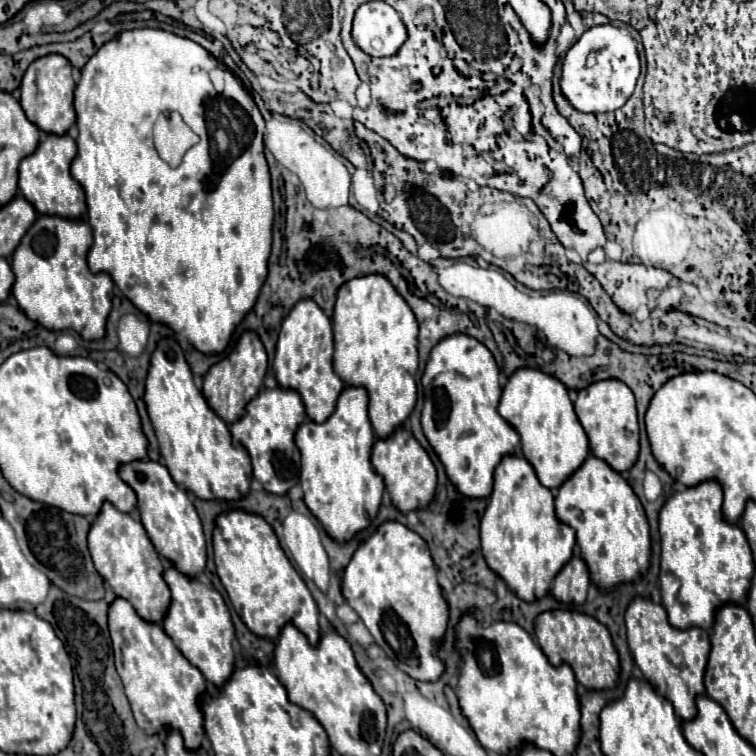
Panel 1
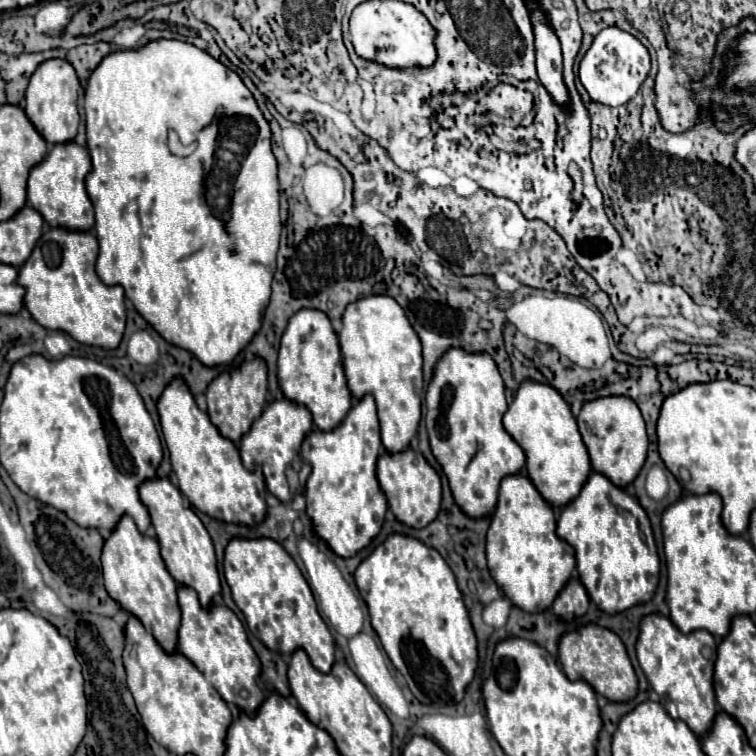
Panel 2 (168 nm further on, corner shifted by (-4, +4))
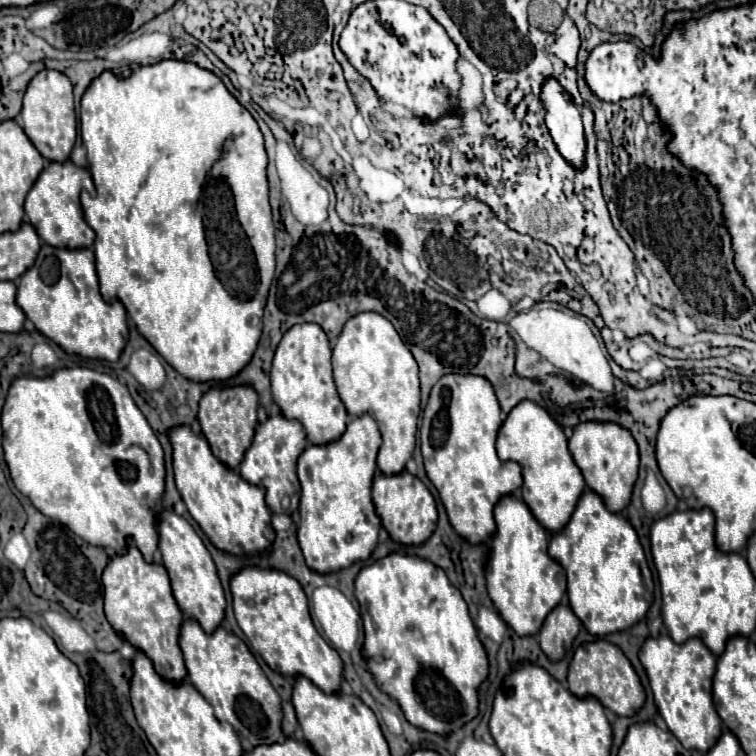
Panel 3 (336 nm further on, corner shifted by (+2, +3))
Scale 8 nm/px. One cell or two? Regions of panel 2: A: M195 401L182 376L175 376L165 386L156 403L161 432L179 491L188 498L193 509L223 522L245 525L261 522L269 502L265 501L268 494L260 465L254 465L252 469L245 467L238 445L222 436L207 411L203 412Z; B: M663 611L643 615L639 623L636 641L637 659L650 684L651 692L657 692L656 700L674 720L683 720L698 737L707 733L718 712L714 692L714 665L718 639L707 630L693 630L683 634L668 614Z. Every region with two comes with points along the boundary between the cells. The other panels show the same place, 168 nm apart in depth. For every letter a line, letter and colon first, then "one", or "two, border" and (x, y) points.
A: one
B: one

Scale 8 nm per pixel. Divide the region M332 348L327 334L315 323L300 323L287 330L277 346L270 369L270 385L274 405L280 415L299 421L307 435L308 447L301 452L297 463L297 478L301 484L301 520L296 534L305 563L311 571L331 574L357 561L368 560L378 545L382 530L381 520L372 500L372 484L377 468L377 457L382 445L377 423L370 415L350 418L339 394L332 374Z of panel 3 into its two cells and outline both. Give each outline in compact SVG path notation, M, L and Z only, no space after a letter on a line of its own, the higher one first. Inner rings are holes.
M300 323L283 334L270 369L272 398L275 407L279 405L278 413L303 425L310 446L339 440L351 420L334 383L332 348L320 326Z
M370 415L352 418L339 440L308 445L297 463L301 484L301 520L296 534L305 563L311 571L331 574L357 561L368 560L378 545L381 520L372 500L372 484L382 445L377 423Z

